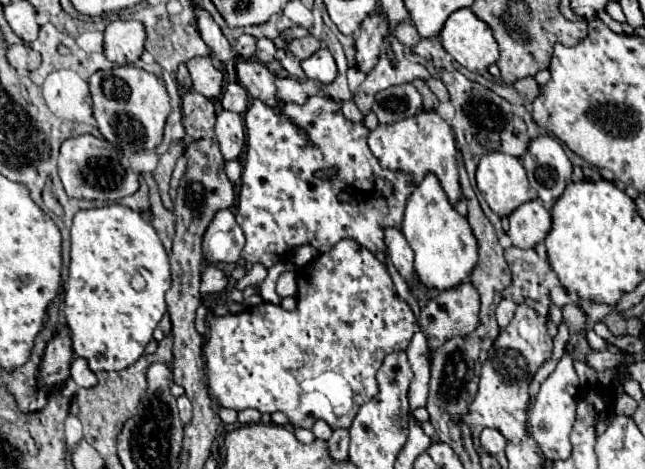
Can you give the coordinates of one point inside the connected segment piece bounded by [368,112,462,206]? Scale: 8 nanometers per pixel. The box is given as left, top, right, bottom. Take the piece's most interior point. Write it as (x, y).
(423, 144)

